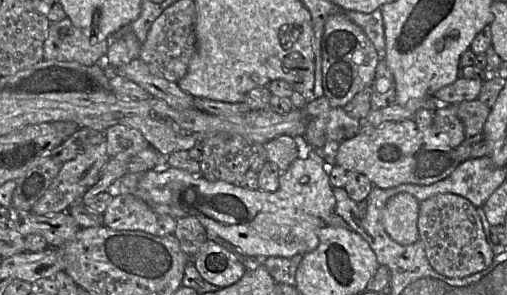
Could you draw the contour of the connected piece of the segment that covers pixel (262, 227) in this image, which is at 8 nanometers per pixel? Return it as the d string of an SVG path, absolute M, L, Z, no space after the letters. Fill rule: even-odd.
M312 148L306 159L297 158L285 172L280 174L279 185L275 191L248 190L224 181L208 181L202 176L194 176L185 170L170 168L166 164L159 170L152 169L143 173L135 191L129 193L146 202L158 214L169 215L175 219L195 216L206 232L216 234L248 257L290 258L312 252L319 245L317 233L326 225L326 217L334 213L336 206L329 179L329 175L324 170L321 151Z

